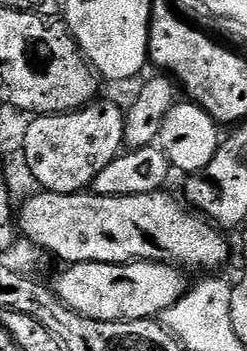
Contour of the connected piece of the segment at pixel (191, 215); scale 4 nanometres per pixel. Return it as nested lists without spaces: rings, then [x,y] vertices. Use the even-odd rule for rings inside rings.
[[[39,191],[39,196],[34,196],[26,205],[21,205],[16,216],[16,223],[23,237],[27,236],[34,244],[39,244],[46,252],[51,252],[54,256],[66,260],[67,265],[87,264],[88,262],[100,262],[101,264],[129,264],[132,260],[154,260],[158,264],[173,264],[181,266],[183,269],[189,268],[218,268],[221,264],[226,264],[230,260],[230,244],[226,241],[227,233],[217,227],[212,220],[206,219],[201,212],[190,207],[189,204],[178,200],[174,196],[169,196],[169,191],[153,192],[152,194],[136,194],[135,196],[96,196],[89,191],[77,192],[76,194],[56,194],[55,192]]]

